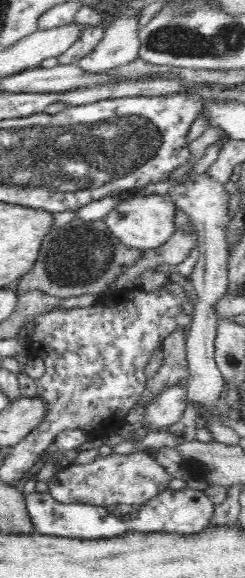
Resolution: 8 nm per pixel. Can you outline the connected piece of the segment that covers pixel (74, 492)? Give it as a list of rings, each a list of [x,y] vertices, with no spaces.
[[[145,450],[120,455],[112,452],[109,455],[95,457],[88,464],[70,464],[58,472],[48,482],[48,492],[60,503],[87,503],[102,507],[108,505],[136,505],[146,503],[158,492],[168,489],[172,481],[170,475],[162,465],[149,456]]]

